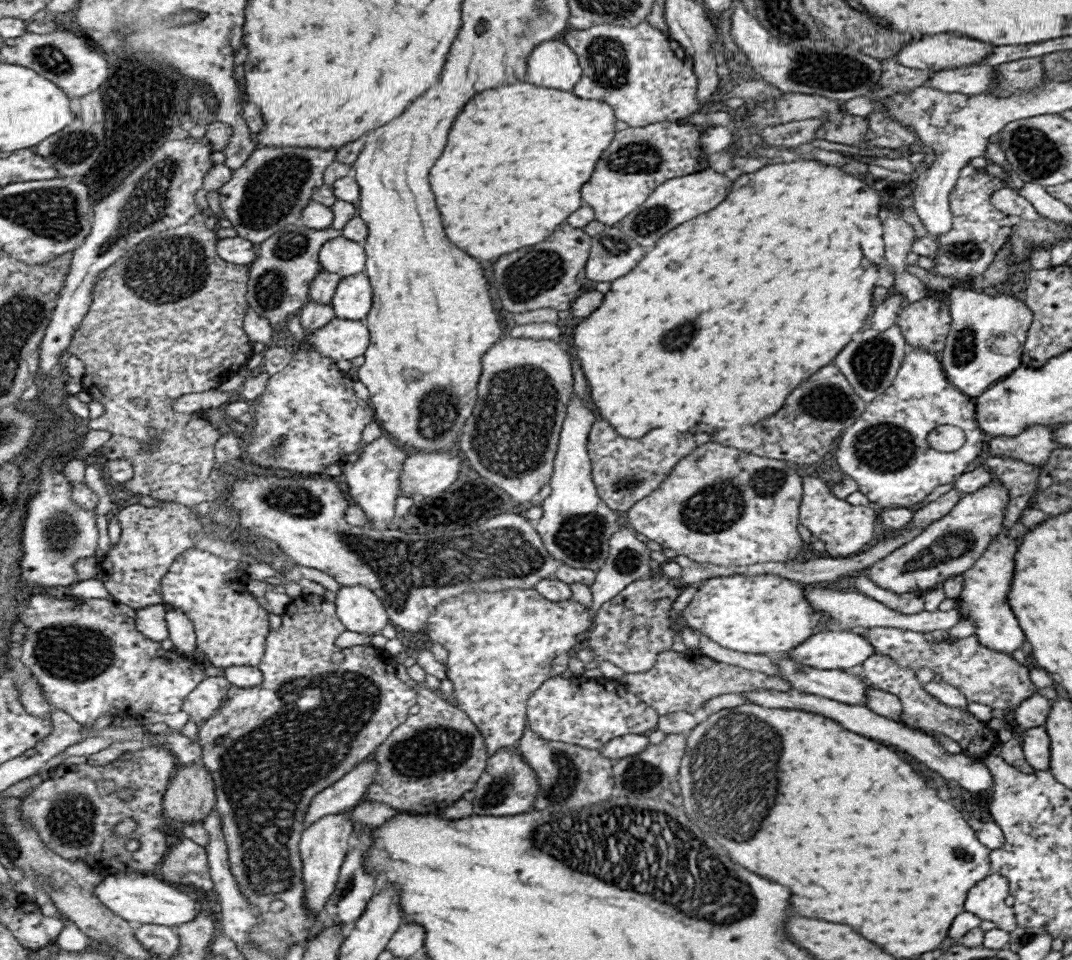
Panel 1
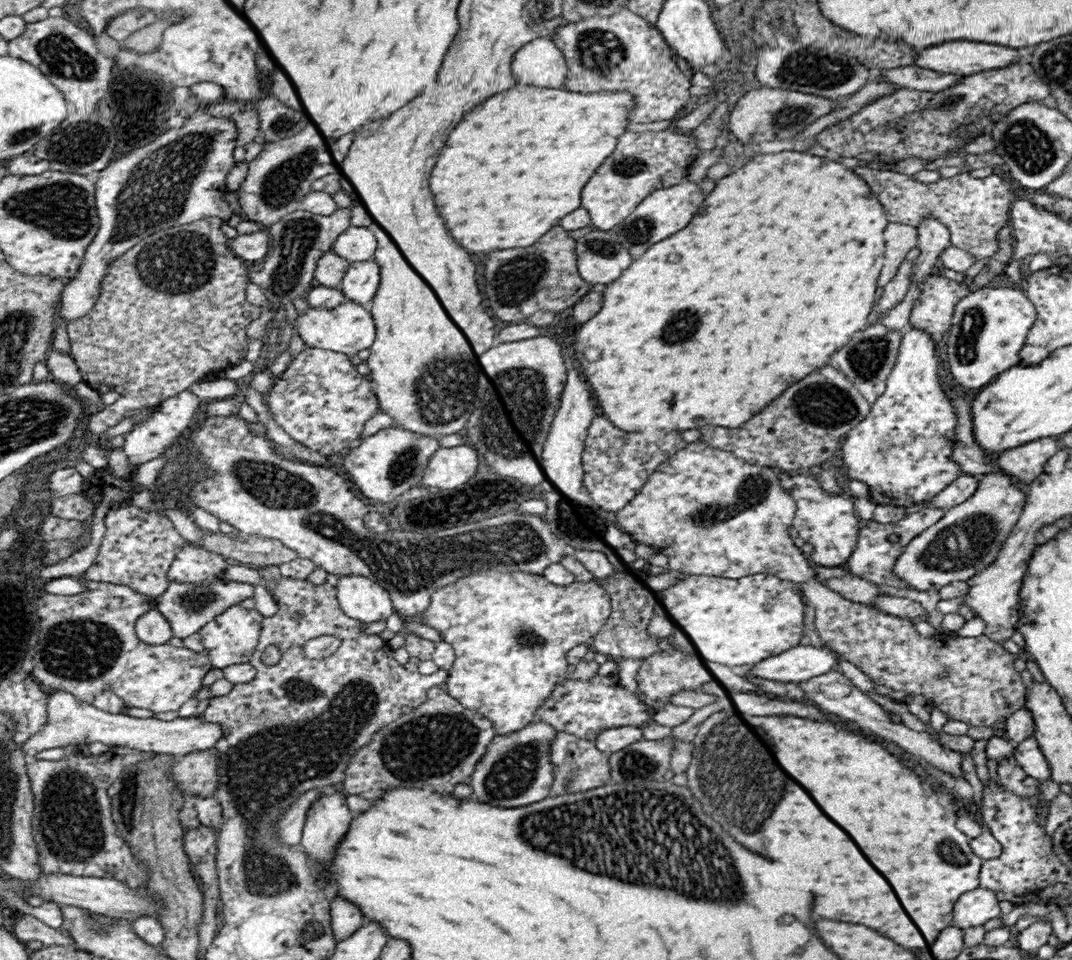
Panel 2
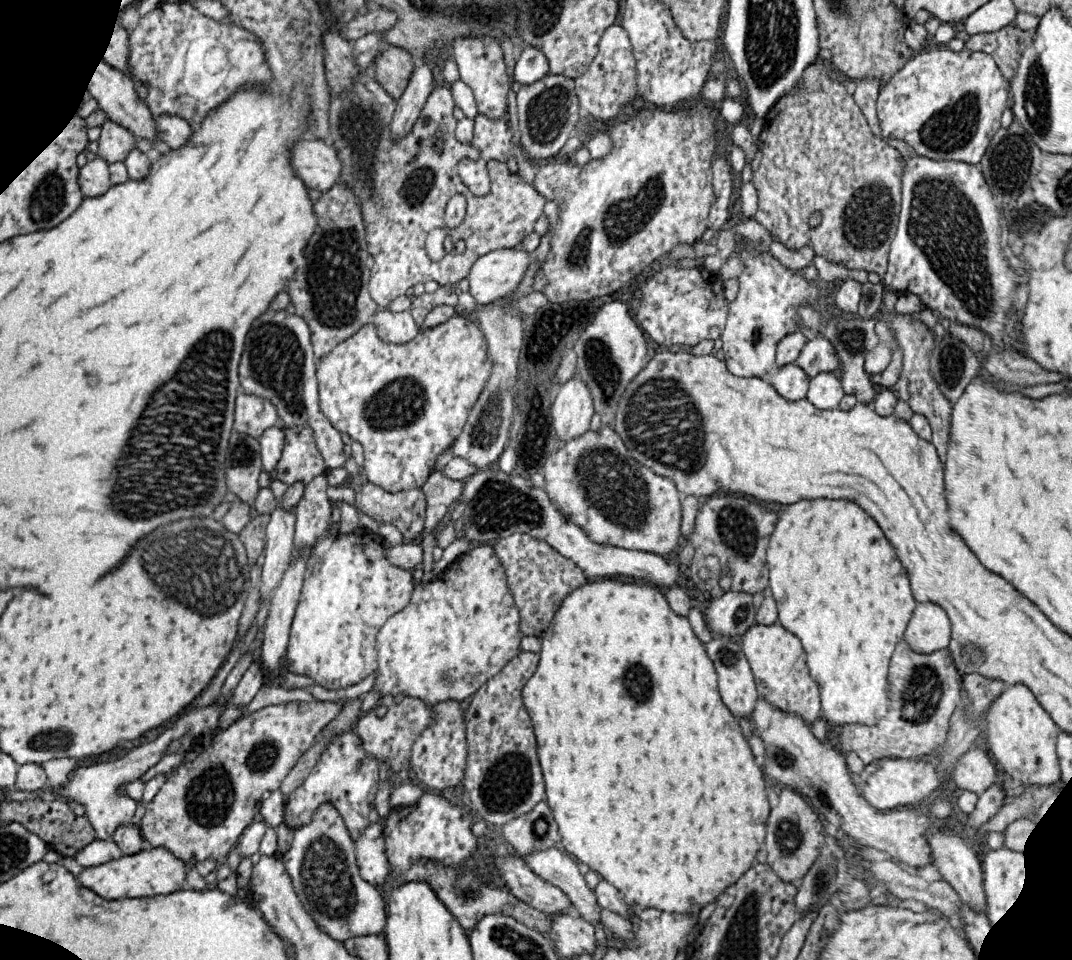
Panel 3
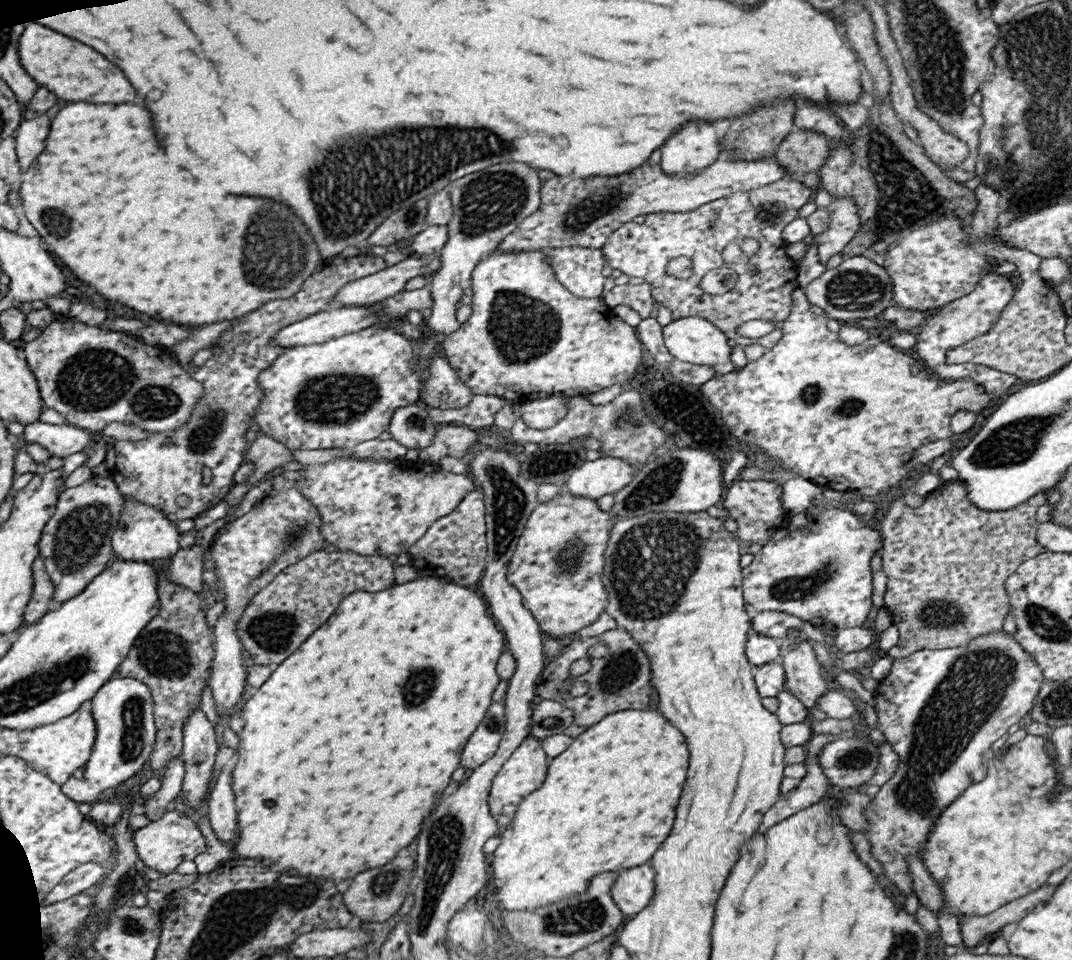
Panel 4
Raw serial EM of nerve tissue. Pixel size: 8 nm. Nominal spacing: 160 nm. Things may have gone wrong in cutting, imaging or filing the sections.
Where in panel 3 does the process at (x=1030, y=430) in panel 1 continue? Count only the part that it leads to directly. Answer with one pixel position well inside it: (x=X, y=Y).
(x=372, y=948)

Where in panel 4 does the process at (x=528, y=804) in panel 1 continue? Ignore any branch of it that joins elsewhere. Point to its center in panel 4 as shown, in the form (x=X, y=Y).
(x=488, y=204)

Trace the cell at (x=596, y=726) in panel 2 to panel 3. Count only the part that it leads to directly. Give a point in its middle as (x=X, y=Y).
(x=300, y=459)

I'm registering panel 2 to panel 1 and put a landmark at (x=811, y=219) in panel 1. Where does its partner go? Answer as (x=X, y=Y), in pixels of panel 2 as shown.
(x=809, y=221)

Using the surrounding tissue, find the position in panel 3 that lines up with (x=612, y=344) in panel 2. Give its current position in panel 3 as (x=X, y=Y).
(x=638, y=605)

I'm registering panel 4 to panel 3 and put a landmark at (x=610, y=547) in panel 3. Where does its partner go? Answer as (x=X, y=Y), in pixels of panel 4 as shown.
(x=520, y=579)

